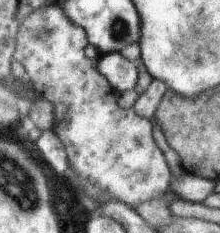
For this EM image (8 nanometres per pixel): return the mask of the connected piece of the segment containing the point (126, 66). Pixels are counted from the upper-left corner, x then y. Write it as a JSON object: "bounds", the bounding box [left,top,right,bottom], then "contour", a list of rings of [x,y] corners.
{"bounds":[96,52,137,95],"contour":[[[119,52],[100,54],[96,58],[96,70],[117,95],[133,90],[137,81],[135,62],[128,61]]]}

